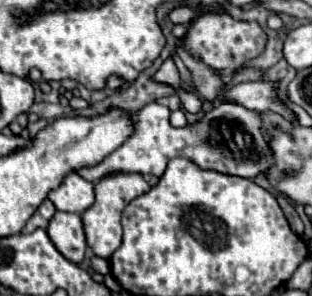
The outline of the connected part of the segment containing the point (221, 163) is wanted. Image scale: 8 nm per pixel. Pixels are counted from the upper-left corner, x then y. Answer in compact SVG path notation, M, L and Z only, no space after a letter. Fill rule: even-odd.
M222 99L216 107L202 113L200 119L186 127L172 127L168 123L168 107L158 103L148 103L144 109L134 113L134 133L104 161L92 167L76 169L76 173L90 183L100 181L114 173L140 173L162 177L166 165L174 157L194 161L200 169L214 169L222 175L234 175L242 179L256 179L274 165L274 153L270 153L270 143L262 133L262 115L258 111L246 109L234 101Z

